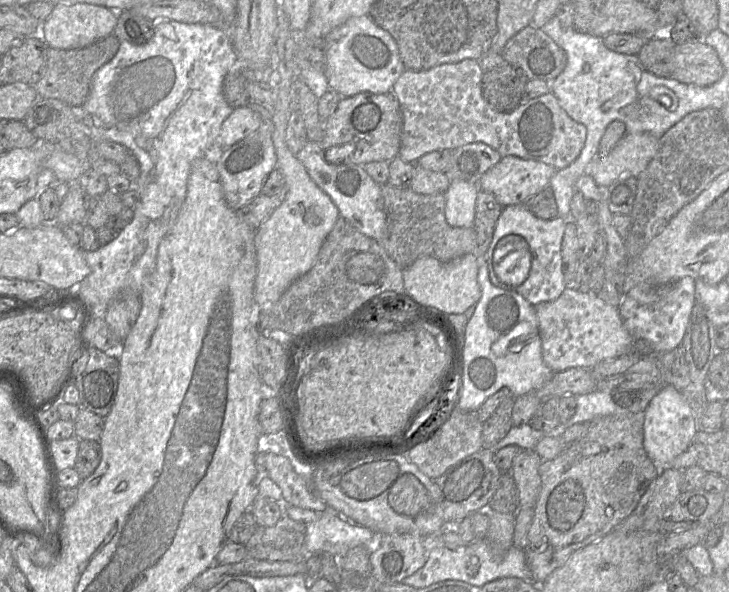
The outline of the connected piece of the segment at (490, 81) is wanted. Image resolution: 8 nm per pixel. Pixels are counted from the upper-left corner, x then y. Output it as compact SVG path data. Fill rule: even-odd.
M511 64L484 71L481 91L485 101L495 110L507 113L521 104L521 96L528 78Z

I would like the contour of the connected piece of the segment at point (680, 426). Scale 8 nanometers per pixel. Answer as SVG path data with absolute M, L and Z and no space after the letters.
M673 385L663 386L643 413L643 445L651 460L661 469L671 467L674 459L690 447L697 432L698 423L691 407Z

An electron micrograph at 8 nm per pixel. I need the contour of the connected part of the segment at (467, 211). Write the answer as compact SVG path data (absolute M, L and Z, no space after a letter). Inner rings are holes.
M465 180L450 181L445 192L445 218L453 227L473 227L475 221L478 184Z

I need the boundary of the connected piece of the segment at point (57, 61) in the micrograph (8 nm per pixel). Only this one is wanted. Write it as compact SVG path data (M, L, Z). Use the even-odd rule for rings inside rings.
M111 34L79 49L56 49L49 47L43 72L34 84L38 98L59 99L70 106L81 106L89 96L95 72L117 53L119 41Z

